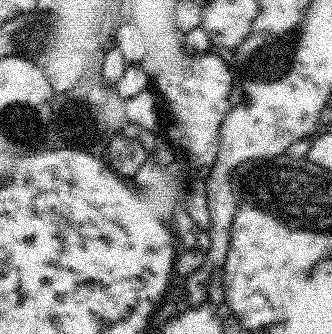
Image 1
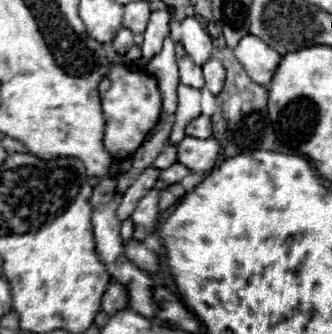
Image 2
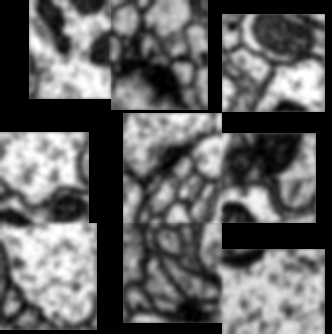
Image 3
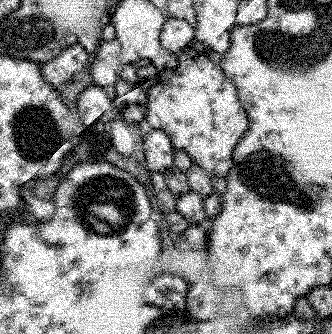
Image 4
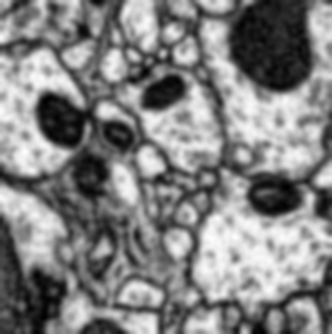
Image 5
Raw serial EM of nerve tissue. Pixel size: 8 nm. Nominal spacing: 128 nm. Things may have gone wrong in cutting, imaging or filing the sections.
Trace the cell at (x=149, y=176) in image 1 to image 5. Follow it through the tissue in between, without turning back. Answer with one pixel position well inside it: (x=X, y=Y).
(x=169, y=194)

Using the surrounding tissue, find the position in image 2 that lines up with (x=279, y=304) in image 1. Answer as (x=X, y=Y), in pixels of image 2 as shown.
(x=40, y=317)

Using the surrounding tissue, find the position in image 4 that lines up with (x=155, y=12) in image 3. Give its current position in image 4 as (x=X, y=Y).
(x=149, y=28)

